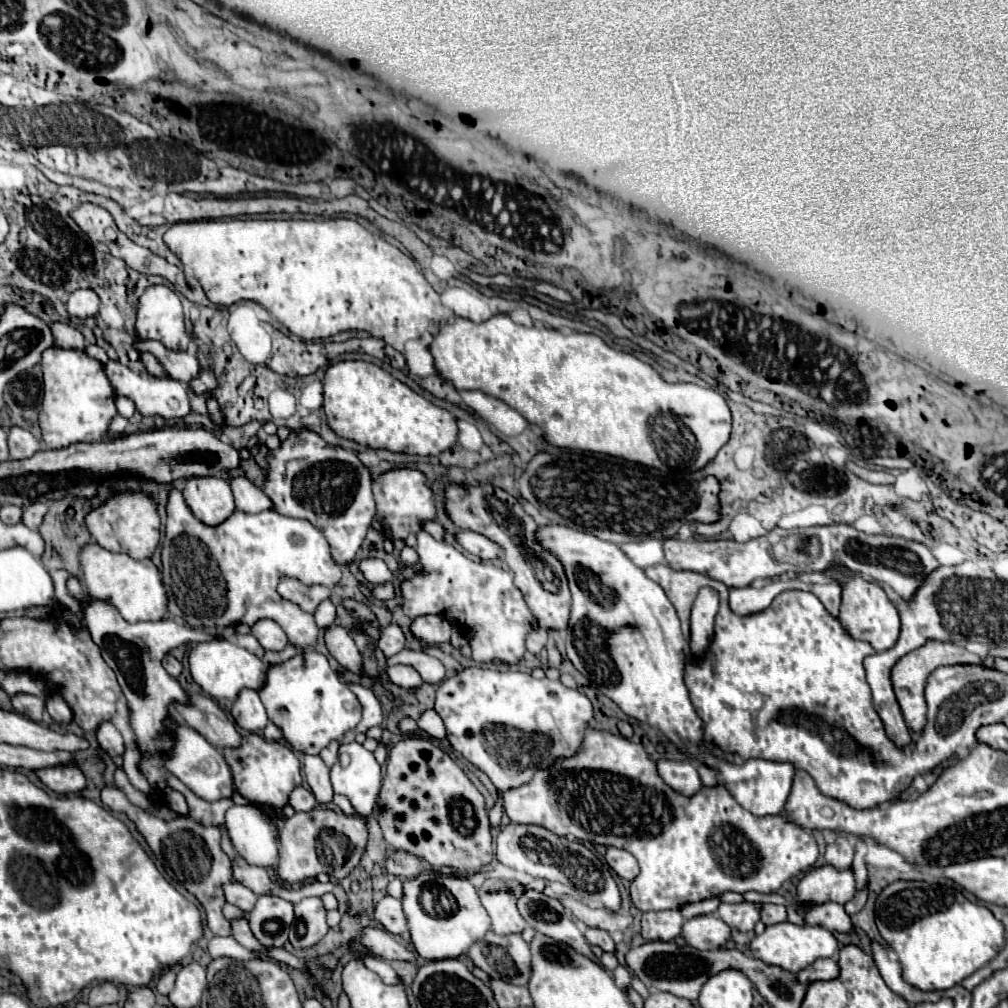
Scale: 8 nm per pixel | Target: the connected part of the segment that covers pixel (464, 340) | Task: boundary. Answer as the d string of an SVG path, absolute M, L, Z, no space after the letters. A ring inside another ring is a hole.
M493 315L491 319L487 319L483 323L473 323L469 319L457 317L453 323L445 323L445 325L439 327L437 335L433 337L433 343L429 345L429 351L433 355L437 373L443 379L451 381L455 385L455 389L459 389L459 391L477 389L477 391L483 391L483 393L495 397L495 399L505 401L509 407L513 407L517 413L521 413L529 423L543 429L545 441L551 443L551 445L557 445L557 447L605 453L605 455L629 459L633 463L643 463L647 467L657 467L657 469L683 467L683 469L689 469L689 471L697 471L697 469L705 467L705 463L709 463L713 459L713 455L717 455L717 451L729 441L729 435L731 435L731 411L729 411L729 407L727 407L721 393L717 393L713 389L693 385L693 383L681 383L681 389L679 389L679 385L667 383L651 365L639 361L637 357L633 357L629 353L613 351L609 345L605 345L605 341L601 337L597 337L593 333L569 333L569 335L563 335L563 333L559 333L555 329L547 329L547 327L541 327L541 325L523 327L523 325L513 323L509 315Z

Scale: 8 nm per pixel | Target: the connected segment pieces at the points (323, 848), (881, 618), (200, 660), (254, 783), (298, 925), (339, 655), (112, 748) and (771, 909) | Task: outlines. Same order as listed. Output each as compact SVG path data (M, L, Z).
M313 809L309 813L295 813L289 817L279 833L281 839L281 859L279 859L279 879L283 883L297 883L305 877L327 873L331 877L343 879L357 865L365 853L367 825L365 819L349 819L343 813L331 809Z
M831 565L823 571L827 577L835 579L843 589L841 599L841 613L839 619L843 627L861 641L867 641L873 645L875 651L887 651L891 649L899 639L899 611L889 601L887 593L879 587L875 581L865 581L859 573L851 573L845 565Z
M213 639L213 641L205 641L199 643L191 649L189 653L189 671L195 679L195 683L201 685L201 689L215 697L217 701L221 699L229 699L235 701L241 689L261 689L265 683L265 675L267 675L267 665L253 653L249 653L247 649L227 641L227 639Z
M255 733L243 737L237 751L223 751L227 765L231 767L235 789L247 801L259 805L261 809L277 809L289 803L289 793L303 783L299 757L279 741L267 741Z
M305 897L295 903L295 921L289 933L289 943L297 949L311 947L325 937L329 925L325 921L327 909L323 907L321 897Z
M331 625L325 629L325 645L329 653L335 657L337 663L341 663L345 669L353 673L361 673L361 653L351 637L351 633L345 627Z
M103 723L99 729L97 729L97 739L99 739L99 745L105 753L109 753L111 757L115 755L123 755L125 747L123 747L123 737L121 733L115 729L113 723Z
M767 903L761 909L761 919L763 919L765 925L777 925L777 923L787 921L787 911L785 911L783 905L771 905L771 903Z

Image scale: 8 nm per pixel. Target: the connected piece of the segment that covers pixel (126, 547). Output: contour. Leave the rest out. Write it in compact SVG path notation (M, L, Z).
M145 493L113 495L105 505L87 515L87 527L93 539L111 553L125 553L137 561L147 559L159 545L159 513L153 499Z

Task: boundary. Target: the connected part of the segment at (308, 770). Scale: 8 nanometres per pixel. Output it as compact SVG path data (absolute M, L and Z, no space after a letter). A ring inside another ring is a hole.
M305 755L303 761L305 779L315 793L319 803L331 803L333 801L333 789L329 783L329 767L323 763L319 755Z

